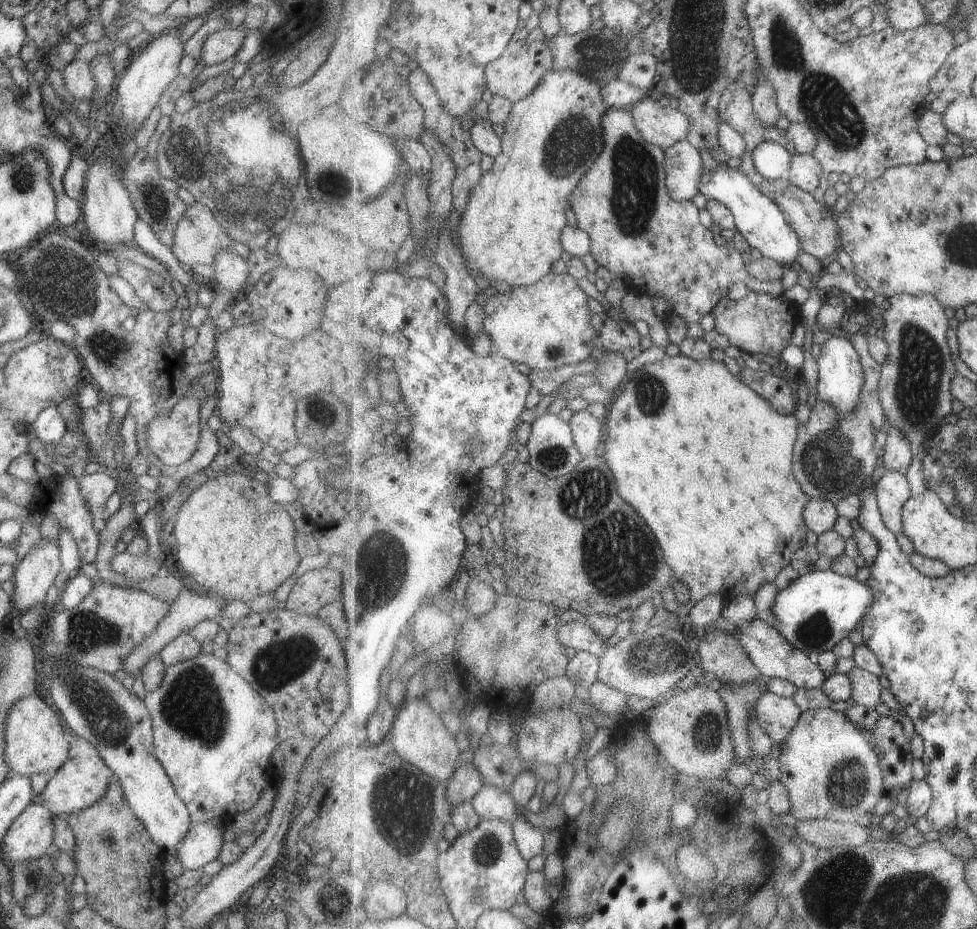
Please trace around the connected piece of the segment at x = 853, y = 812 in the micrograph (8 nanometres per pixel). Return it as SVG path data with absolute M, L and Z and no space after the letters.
M832 708L804 711L801 722L782 744L782 748L781 782L789 789L793 805L791 813L798 821L834 818L835 821L851 821L853 824L873 828L872 818L876 806L887 795L885 772L871 733L858 727L846 711L836 712Z

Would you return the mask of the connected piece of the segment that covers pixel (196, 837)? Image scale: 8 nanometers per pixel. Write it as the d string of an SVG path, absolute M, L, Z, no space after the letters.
M212 821L194 824L178 846L176 857L185 870L204 869L222 851L224 834L225 830L216 827Z

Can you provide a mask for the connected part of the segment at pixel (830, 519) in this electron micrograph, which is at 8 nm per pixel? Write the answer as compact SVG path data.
M814 498L807 510L804 510L804 518L810 531L822 537L829 531L835 530L842 517L836 503L827 499Z

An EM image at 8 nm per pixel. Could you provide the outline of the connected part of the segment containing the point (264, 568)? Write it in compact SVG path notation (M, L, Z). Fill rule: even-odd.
M224 474L220 478L212 476L207 482L204 482L200 488L194 490L186 502L182 504L180 511L176 517L176 527L174 534L178 540L178 554L177 562L182 567L184 574L191 575L197 583L201 586L205 586L210 590L210 594L218 594L226 597L228 600L242 600L249 602L252 598L257 597L261 593L270 593L276 591L276 589L290 576L294 574L298 564L301 562L298 550L296 549L296 538L298 532L295 528L295 523L292 521L291 516L288 516L288 512L285 510L284 505L277 504L274 500L270 499L268 486L257 482L251 474Z

